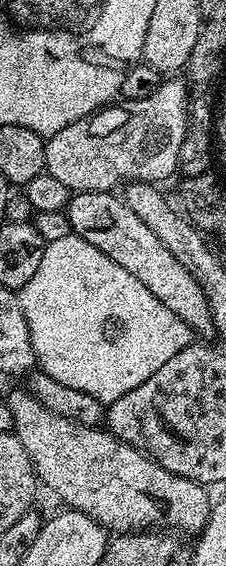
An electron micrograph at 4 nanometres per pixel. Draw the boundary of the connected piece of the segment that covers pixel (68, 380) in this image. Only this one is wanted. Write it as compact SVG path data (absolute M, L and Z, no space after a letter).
M71 235L49 242L36 275L24 283L17 296L41 372L103 403L128 395L132 387L140 387L144 379L156 375L172 355L192 341L191 329L175 313L168 311L132 271L124 271L120 263L92 249L83 237Z

